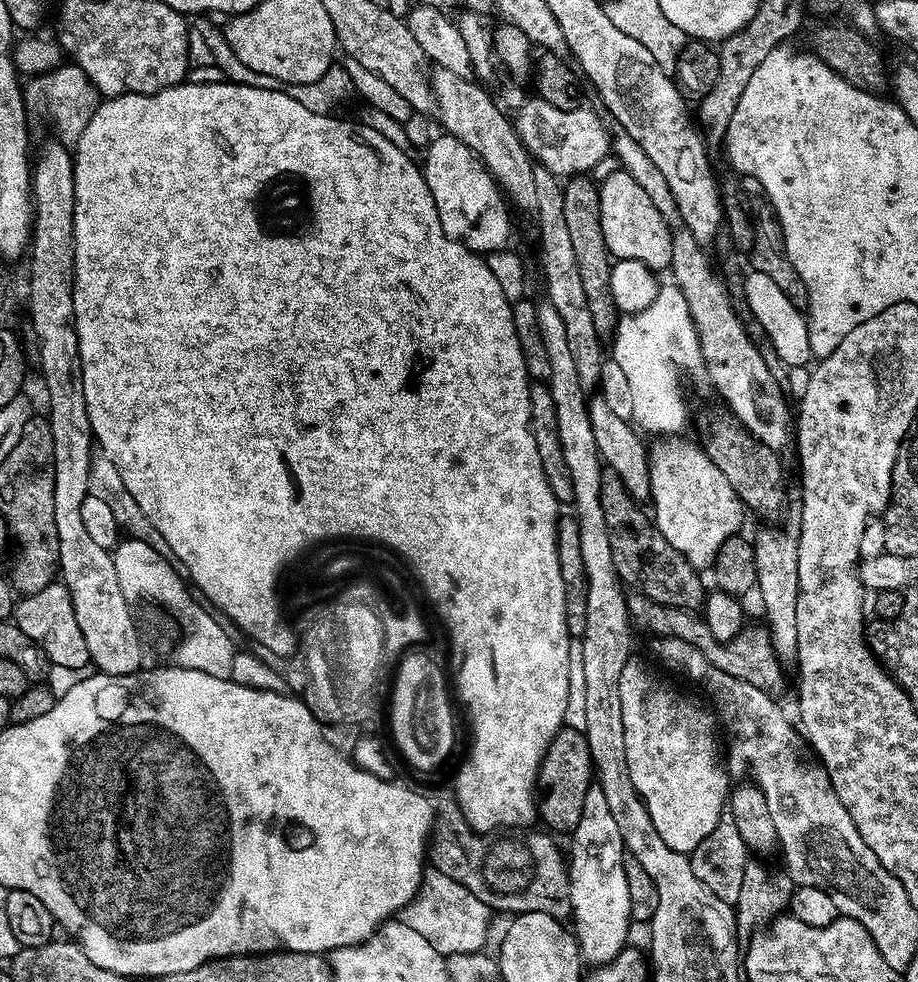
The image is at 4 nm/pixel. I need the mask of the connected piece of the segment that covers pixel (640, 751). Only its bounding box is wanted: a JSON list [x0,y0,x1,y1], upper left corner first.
[618,659,730,854]

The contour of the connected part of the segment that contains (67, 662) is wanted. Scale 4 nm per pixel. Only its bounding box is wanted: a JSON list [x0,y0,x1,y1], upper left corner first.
[14,582,90,668]

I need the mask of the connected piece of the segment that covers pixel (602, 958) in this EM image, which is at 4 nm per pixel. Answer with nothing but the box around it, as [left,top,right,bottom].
[566,786,634,966]

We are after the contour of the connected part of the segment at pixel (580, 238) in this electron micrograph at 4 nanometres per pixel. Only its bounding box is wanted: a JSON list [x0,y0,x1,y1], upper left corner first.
[562,175,618,338]

